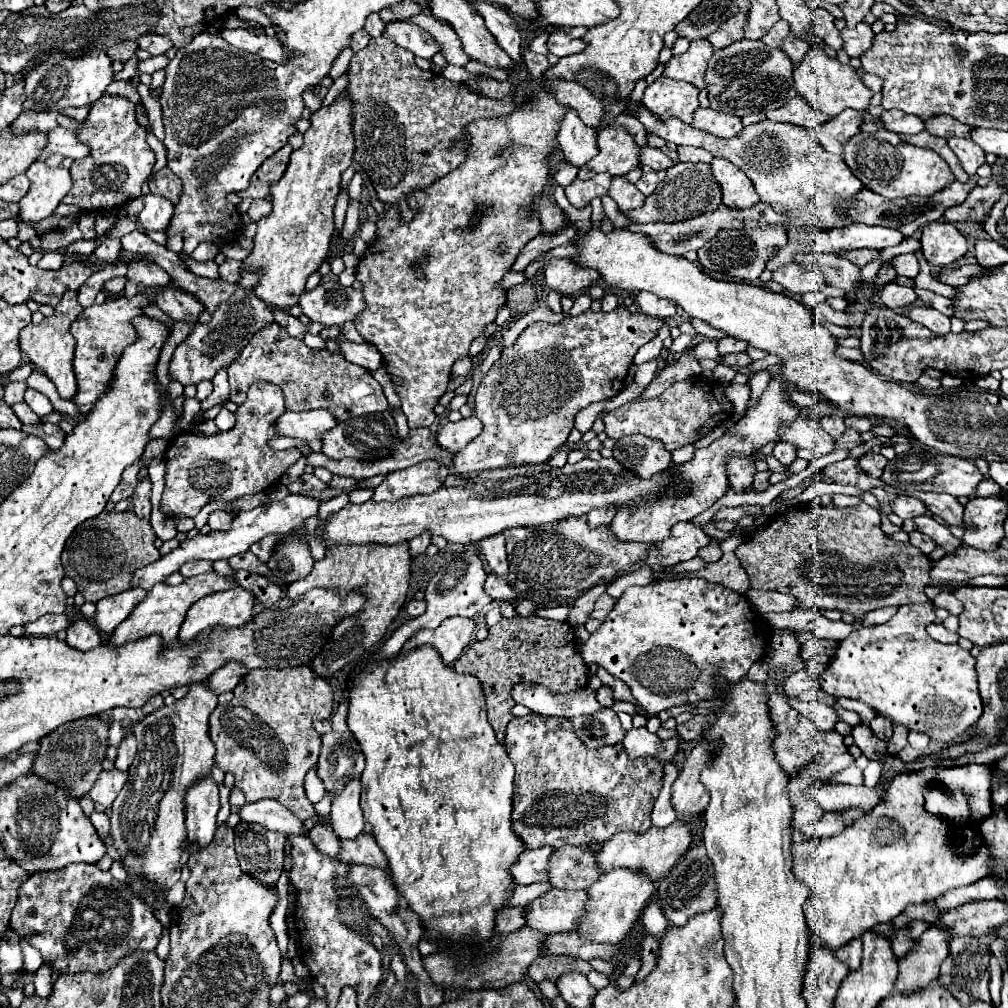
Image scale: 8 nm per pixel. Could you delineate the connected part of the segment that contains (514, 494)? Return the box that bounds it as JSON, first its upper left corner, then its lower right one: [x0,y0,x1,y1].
[322,458,670,548]

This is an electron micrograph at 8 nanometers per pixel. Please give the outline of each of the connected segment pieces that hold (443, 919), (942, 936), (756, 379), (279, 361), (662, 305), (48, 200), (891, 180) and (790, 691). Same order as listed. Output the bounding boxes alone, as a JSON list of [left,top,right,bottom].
[[348,646,524,944],[894,928,950,994],[748,370,770,406],[228,322,388,420],[638,292,678,318],[18,160,72,222],[844,130,954,198],[784,668,814,696]]

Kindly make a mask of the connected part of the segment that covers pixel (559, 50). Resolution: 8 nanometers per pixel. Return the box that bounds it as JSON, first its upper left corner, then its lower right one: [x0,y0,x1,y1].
[548,32,584,58]

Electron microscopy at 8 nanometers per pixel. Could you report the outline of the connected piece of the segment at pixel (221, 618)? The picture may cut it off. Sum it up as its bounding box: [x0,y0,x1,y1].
[178,586,254,644]

